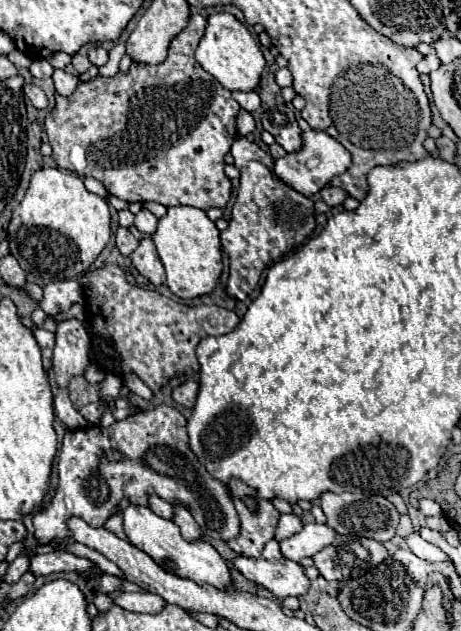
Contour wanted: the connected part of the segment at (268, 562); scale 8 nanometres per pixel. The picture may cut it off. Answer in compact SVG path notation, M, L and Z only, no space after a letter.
M276 539L266 543L258 559L238 555L234 559L234 567L246 579L262 585L280 601L286 597L300 597L310 587L310 581L304 575L302 565L284 559L280 555L280 547Z

